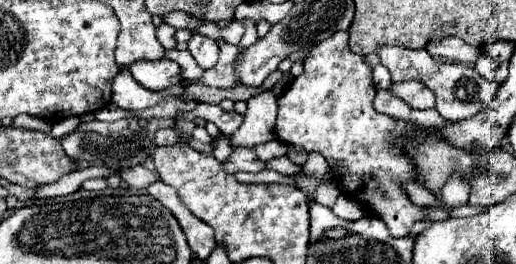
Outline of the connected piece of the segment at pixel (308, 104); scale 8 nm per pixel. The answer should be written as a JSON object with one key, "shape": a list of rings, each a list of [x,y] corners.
{"shape":[[[337,31],[329,39],[321,41],[317,47],[311,49],[311,53],[303,61],[305,71],[291,81],[291,85],[285,89],[285,93],[277,99],[279,113],[277,113],[277,123],[275,123],[275,133],[277,137],[295,147],[303,147],[305,151],[319,151],[329,165],[345,165],[347,173],[341,179],[341,189],[345,193],[359,193],[359,201],[365,203],[375,217],[385,221],[389,227],[389,233],[393,237],[405,237],[409,233],[411,225],[415,221],[423,219],[421,207],[413,205],[405,191],[401,189],[403,179],[415,179],[415,169],[409,157],[403,151],[397,151],[389,145],[389,141],[395,135],[405,135],[413,131],[419,125],[393,119],[389,115],[381,115],[373,109],[373,97],[375,97],[375,87],[371,81],[371,65],[363,61],[361,55],[353,53],[349,47],[349,33],[347,31]]]}

